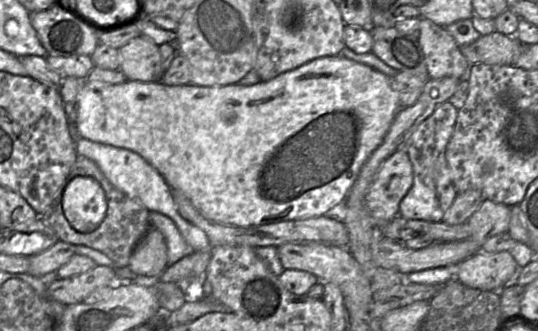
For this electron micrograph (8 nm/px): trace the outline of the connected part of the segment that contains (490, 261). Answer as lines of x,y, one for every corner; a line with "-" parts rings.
478,250
474,255
461,261
456,266
457,279
462,284
485,291
500,291
504,286
513,281
519,267
509,251
486,253

